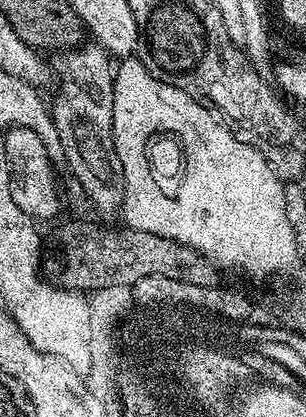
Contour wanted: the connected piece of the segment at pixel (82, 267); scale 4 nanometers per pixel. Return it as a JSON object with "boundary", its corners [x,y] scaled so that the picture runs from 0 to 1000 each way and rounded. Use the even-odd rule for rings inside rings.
{"boundary":[[[216,532],[167,556],[144,590],[144,616],[131,640],[147,674],[209,695],[304,700],[382,683],[431,688],[471,662],[549,662],[552,669],[588,671],[614,681],[709,688],[716,683],[716,640],[670,619],[650,600],[588,585],[575,576],[549,576],[536,566],[510,566],[510,556],[471,556],[395,547],[369,552],[359,542],[317,542],[307,532]]]}

